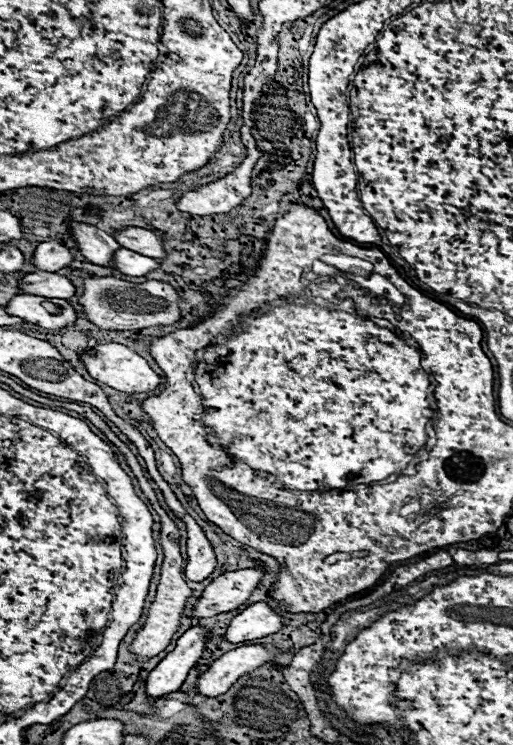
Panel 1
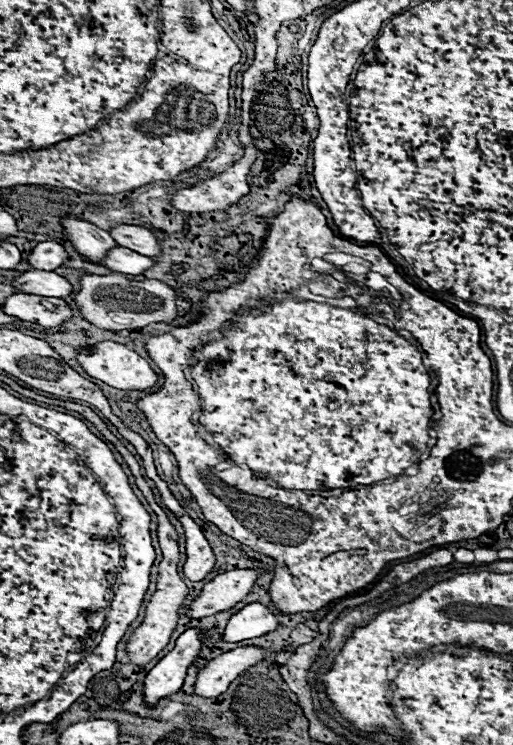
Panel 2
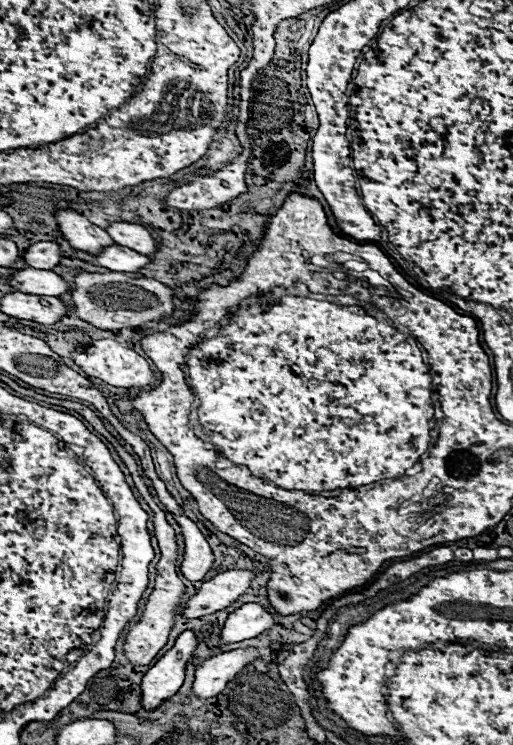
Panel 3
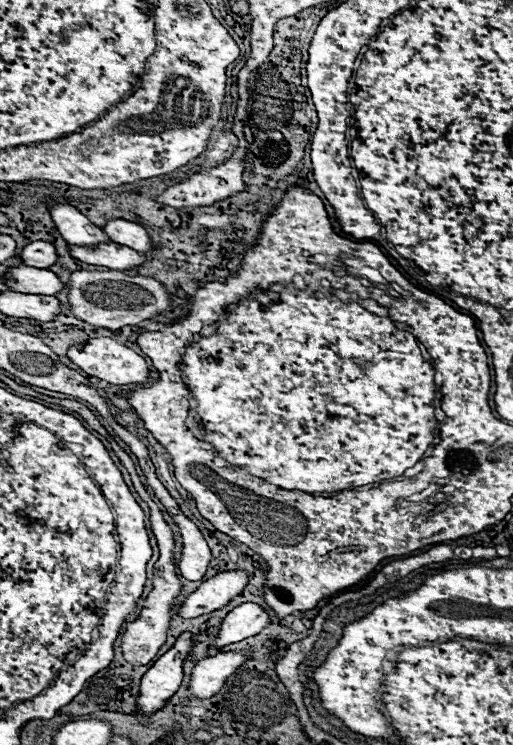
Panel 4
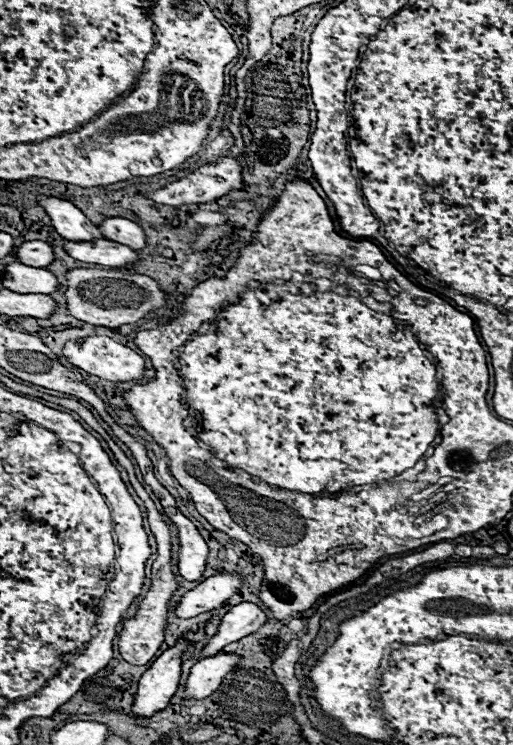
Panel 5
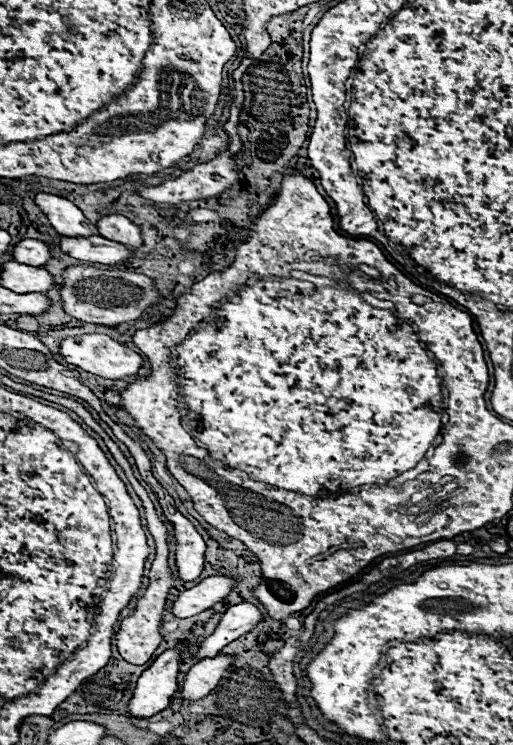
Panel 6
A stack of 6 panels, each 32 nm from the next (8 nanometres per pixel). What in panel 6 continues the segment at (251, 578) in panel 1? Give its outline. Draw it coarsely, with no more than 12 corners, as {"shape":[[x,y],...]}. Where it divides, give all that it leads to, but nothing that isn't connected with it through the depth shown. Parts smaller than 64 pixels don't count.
{"shape":[[230,576],[204,578],[176,596],[170,612],[190,618],[230,594]]}

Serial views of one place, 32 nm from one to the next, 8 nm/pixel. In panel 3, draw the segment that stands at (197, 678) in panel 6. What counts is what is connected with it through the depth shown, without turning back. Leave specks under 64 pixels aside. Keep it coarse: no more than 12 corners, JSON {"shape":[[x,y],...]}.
{"shape":[[256,648],[220,652],[196,666],[192,692],[218,696],[258,658]]}

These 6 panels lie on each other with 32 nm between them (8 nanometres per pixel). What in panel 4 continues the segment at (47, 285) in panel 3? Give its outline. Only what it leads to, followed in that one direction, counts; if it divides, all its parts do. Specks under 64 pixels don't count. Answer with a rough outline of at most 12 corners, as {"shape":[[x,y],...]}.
{"shape":[[10,266],[4,284],[14,292],[54,294],[64,284],[54,272]]}

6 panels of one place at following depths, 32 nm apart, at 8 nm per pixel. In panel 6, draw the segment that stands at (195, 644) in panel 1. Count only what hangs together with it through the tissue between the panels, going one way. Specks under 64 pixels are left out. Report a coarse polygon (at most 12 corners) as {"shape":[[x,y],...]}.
{"shape":[[178,648],[142,672],[128,712],[150,718],[178,688]]}

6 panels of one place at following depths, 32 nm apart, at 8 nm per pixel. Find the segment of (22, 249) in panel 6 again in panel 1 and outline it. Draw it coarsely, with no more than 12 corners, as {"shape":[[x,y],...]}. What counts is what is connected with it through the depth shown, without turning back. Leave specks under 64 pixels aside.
{"shape":[[56,240],[36,246],[32,264],[56,272],[72,262],[68,248]]}

